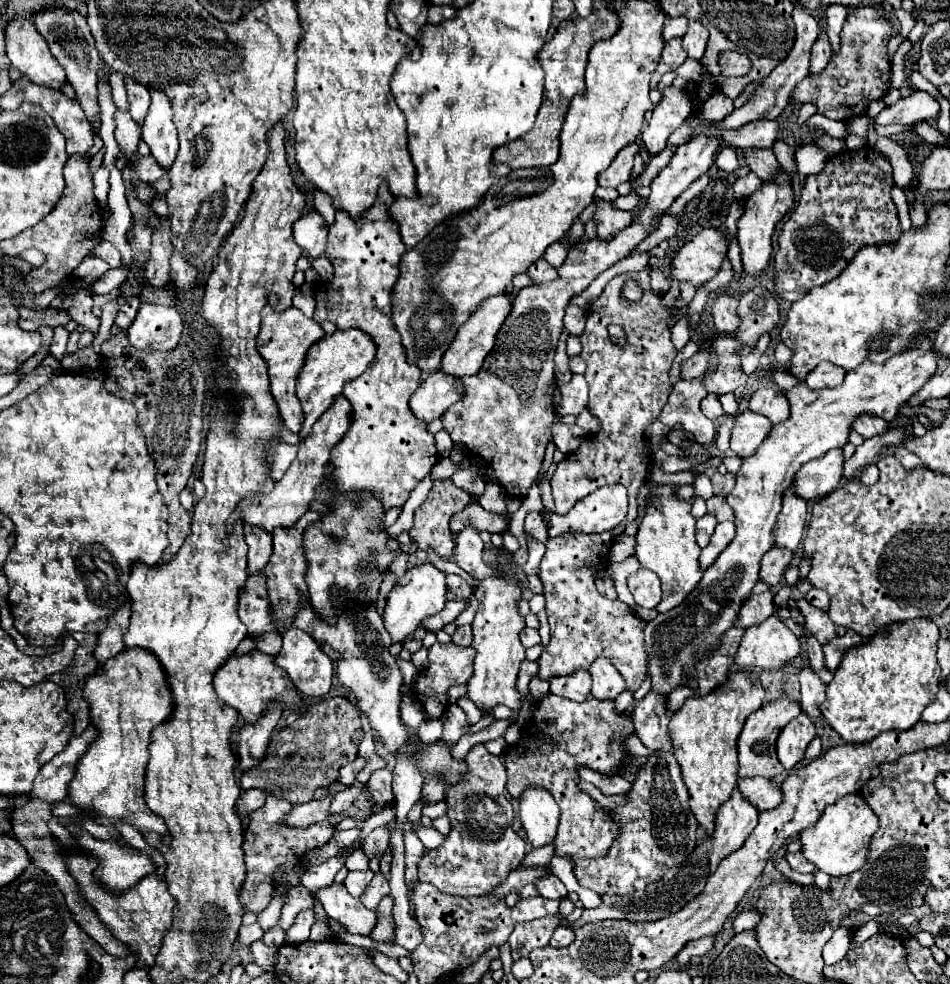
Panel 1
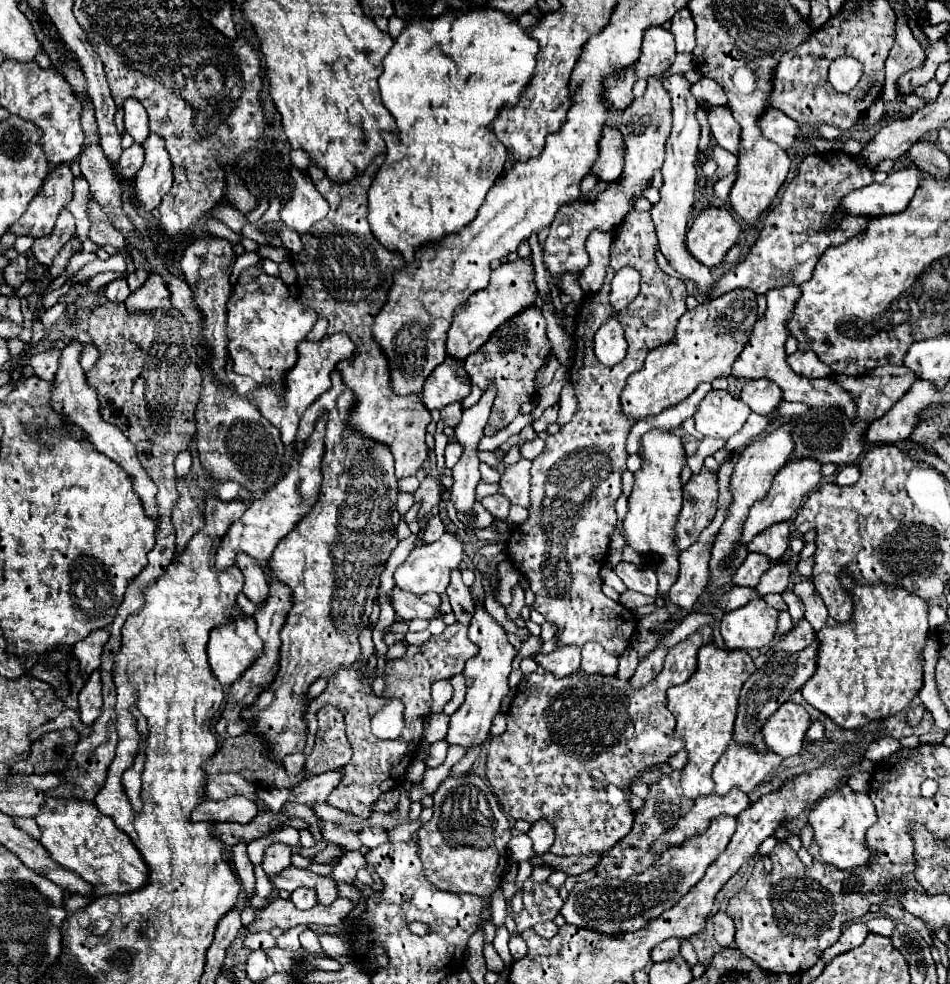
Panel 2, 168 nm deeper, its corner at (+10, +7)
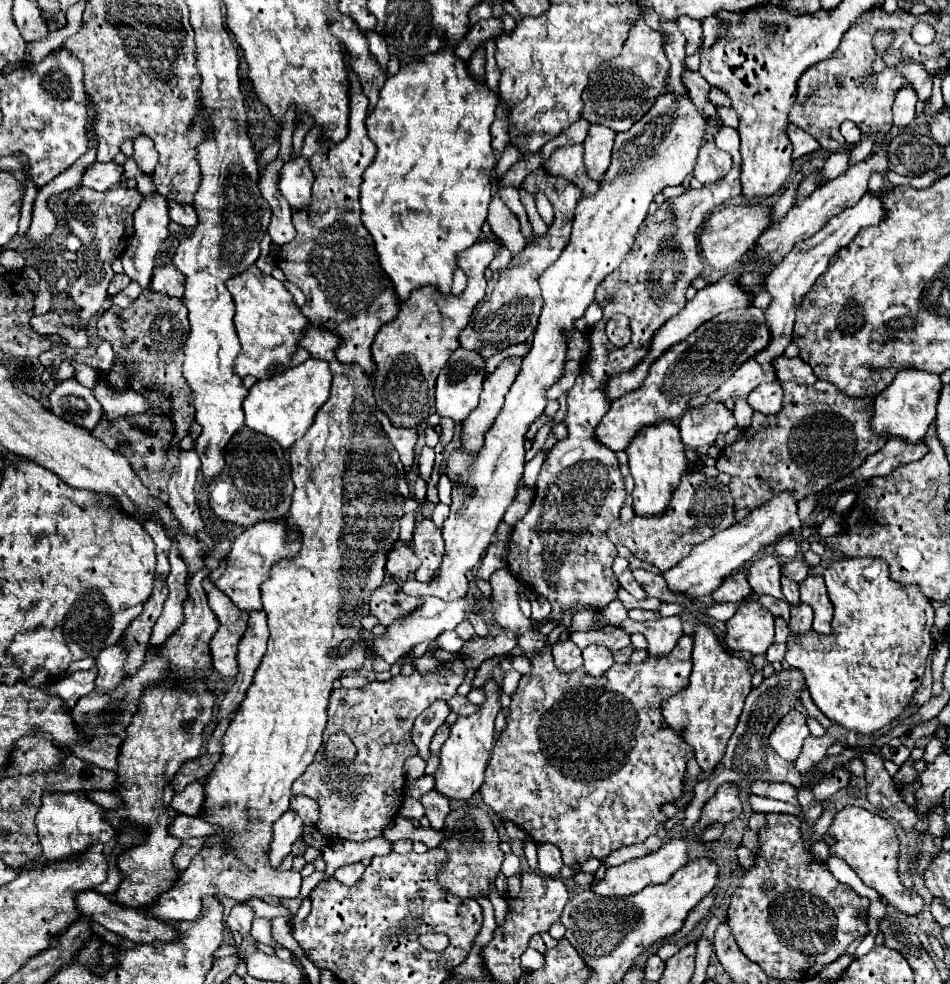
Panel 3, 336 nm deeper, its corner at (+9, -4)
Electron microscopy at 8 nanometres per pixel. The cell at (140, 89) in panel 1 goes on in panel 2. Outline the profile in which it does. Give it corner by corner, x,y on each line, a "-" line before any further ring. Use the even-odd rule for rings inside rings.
130,99
124,105
124,125
126,125
126,133
132,135
132,139
138,145
144,145
144,141
148,139
148,117
146,111
142,109
142,105
138,105
138,101

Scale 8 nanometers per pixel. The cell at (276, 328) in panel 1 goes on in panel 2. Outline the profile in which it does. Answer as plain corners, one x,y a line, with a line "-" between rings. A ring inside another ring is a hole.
248,267
240,273
232,297
228,301
228,351
232,367
240,375
252,377
256,383
272,379
272,387
282,393
284,375
296,363
296,347
316,323
314,309
306,309
296,301
280,277
264,273
260,267

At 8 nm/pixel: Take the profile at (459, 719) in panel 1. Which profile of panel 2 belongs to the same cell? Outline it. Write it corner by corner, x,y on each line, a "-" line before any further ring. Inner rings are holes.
438,741
430,747
430,757
426,759
426,767
440,767
446,759
446,753
448,753
448,745
446,741

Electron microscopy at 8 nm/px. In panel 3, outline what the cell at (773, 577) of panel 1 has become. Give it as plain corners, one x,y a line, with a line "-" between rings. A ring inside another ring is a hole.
749,568
739,570
737,574
723,580
723,584
713,592
715,602
741,602
751,594
751,586
747,584

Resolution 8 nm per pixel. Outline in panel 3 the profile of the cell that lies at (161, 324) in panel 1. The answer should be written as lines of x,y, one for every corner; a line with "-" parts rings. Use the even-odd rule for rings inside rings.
167,264
163,268
155,268
149,290
171,298
183,298
183,282
183,274
173,264

